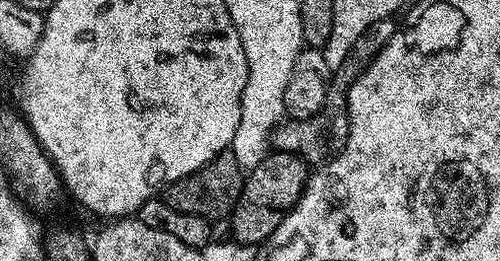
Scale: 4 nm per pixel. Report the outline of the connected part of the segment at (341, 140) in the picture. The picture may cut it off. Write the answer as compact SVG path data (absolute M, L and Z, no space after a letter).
M393 18L375 20L375 24L371 24L371 28L367 28L367 32L363 32L363 36L359 36L359 40L355 40L351 52L347 52L347 60L343 60L341 67L332 75L329 91L320 112L313 114L310 118L282 121L273 132L272 145L283 152L299 155L313 168L324 166L325 163L331 161L347 144L351 84L355 84L355 80L361 75L361 72L373 63L375 56L387 44L387 40L391 40L391 36L395 36L397 27L398 23Z

